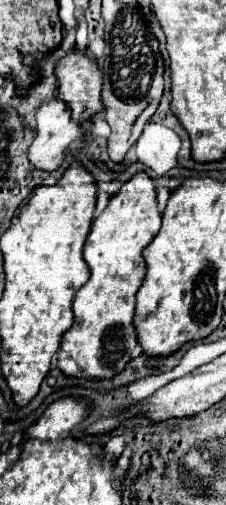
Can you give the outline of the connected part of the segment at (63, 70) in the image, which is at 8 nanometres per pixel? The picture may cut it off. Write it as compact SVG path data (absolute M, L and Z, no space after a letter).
M73 48L57 64L55 76L59 80L59 96L71 108L75 122L89 120L101 110L101 70L95 58Z

